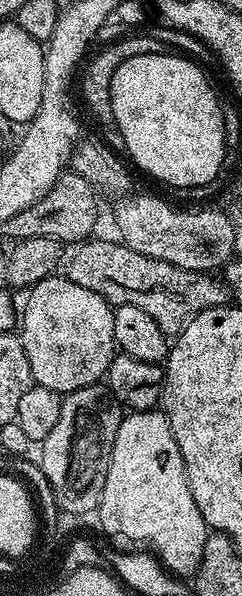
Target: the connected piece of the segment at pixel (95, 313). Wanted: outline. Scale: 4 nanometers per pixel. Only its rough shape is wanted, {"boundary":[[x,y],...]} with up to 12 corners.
{"boundary":[[49,280],[20,305],[29,382],[61,399],[113,360],[108,313]]}

